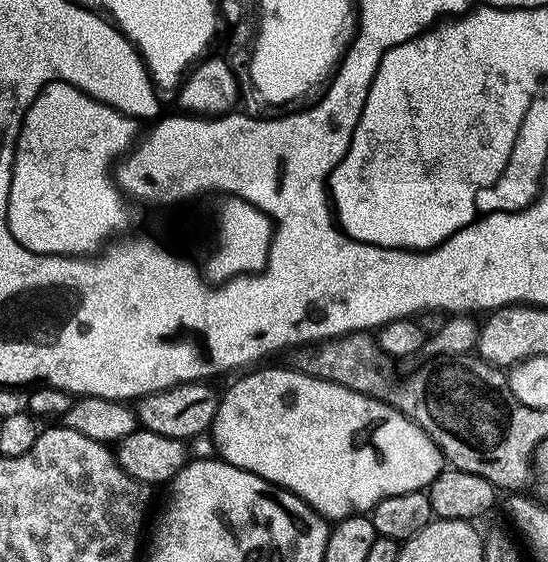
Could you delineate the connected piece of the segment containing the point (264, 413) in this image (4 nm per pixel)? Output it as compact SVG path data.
M287 365L263 367L261 366L259 369L252 369L247 373L241 374L239 376L241 379L228 392L223 392L220 395L218 413L212 422L210 436L212 435L217 449L220 450L217 451L219 458L223 459L225 463L234 465L238 469L246 469L250 473L262 477L267 483L274 483L278 487L284 487L302 501L309 503L314 511L329 521L371 512L372 507L378 505L378 501L382 501L386 497L394 497L398 493L423 491L445 469L444 456L441 455L438 445L434 445L434 441L430 436L416 423L407 419L397 407L393 407L391 402L385 401L380 397L363 395L354 389L346 389L342 385L334 385L334 381L322 381L318 377L310 377L301 371L292 370Z

